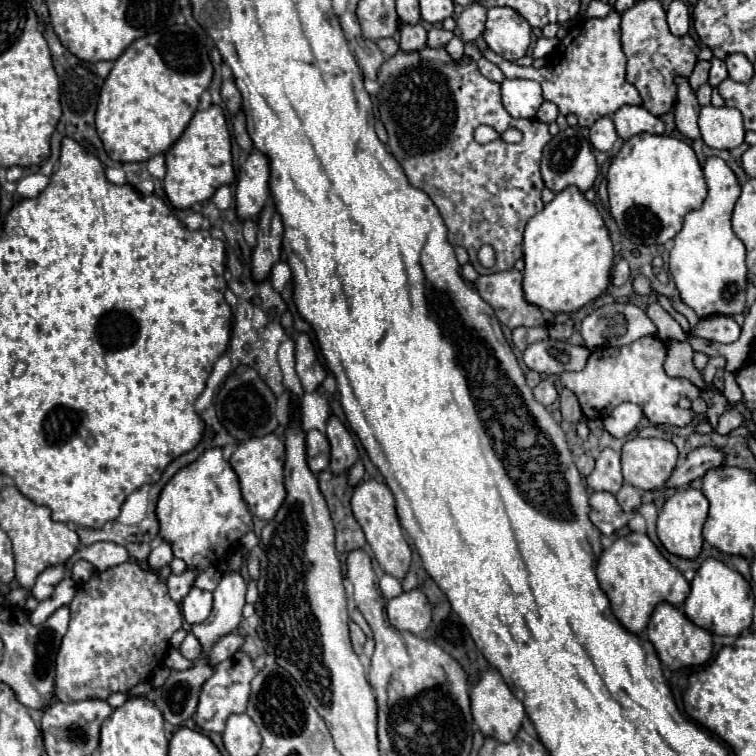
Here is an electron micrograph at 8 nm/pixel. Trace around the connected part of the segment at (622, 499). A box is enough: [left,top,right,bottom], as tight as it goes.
[615,482,643,510]

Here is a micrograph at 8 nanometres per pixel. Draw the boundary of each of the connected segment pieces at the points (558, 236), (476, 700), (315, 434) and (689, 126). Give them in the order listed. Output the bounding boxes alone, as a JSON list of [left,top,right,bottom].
[[523,186,613,314],[471,668,525,742],[307,430,329,474],[675,76,701,140]]

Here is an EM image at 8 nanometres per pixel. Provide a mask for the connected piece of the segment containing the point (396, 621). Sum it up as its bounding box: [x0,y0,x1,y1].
[387,590,431,634]

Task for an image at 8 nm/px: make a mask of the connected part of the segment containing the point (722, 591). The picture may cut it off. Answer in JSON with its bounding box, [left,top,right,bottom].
[683,558,755,636]

